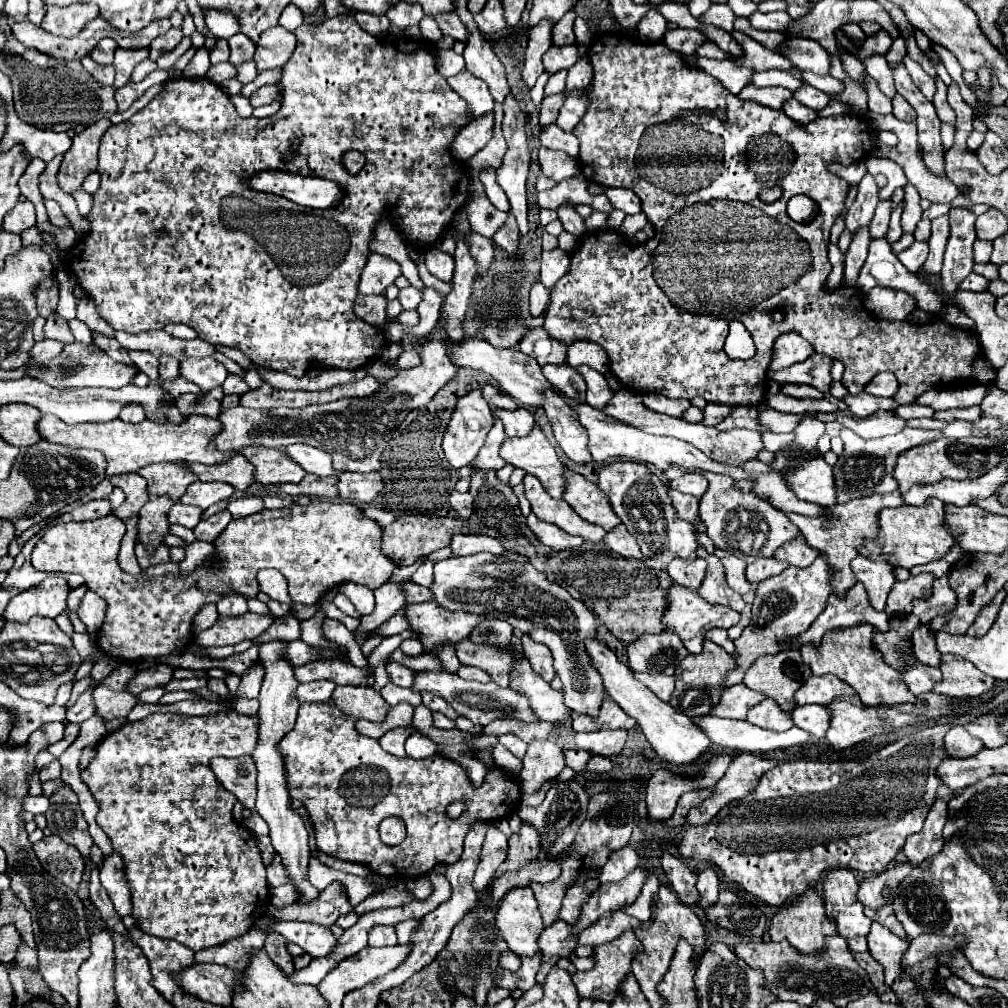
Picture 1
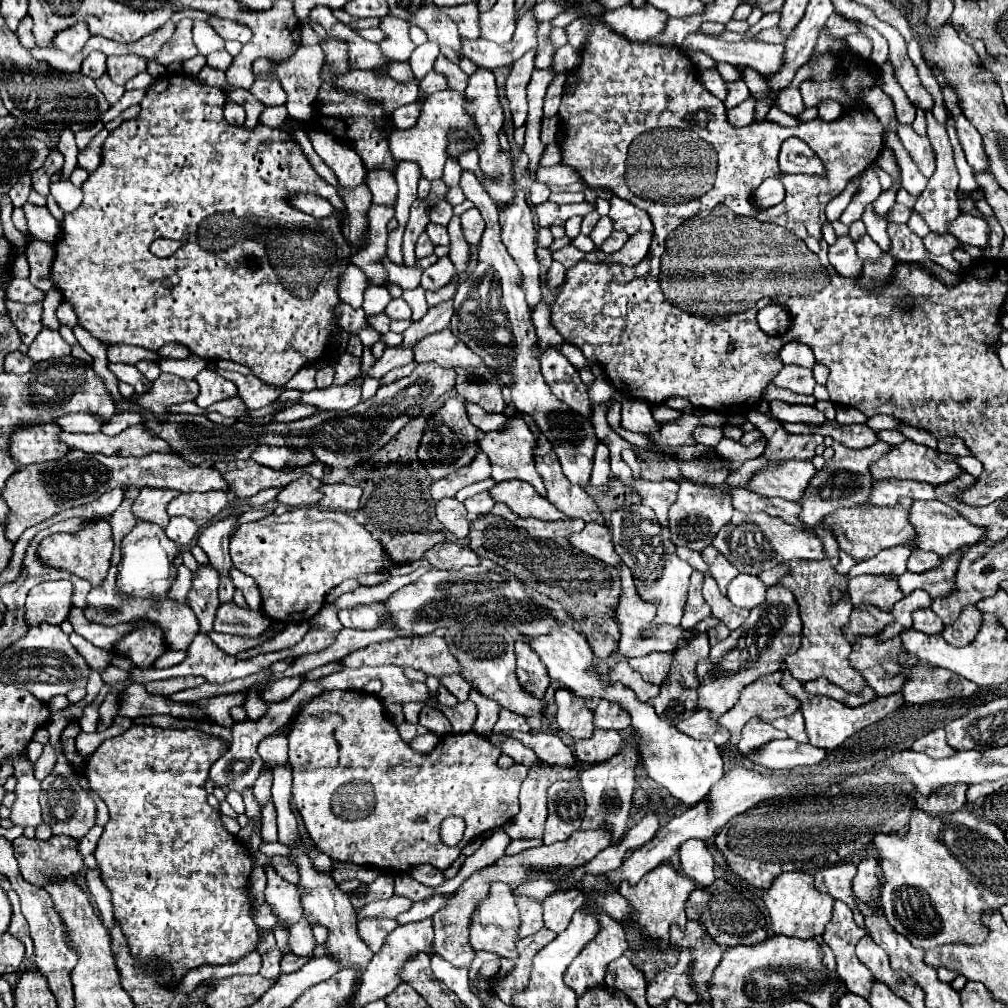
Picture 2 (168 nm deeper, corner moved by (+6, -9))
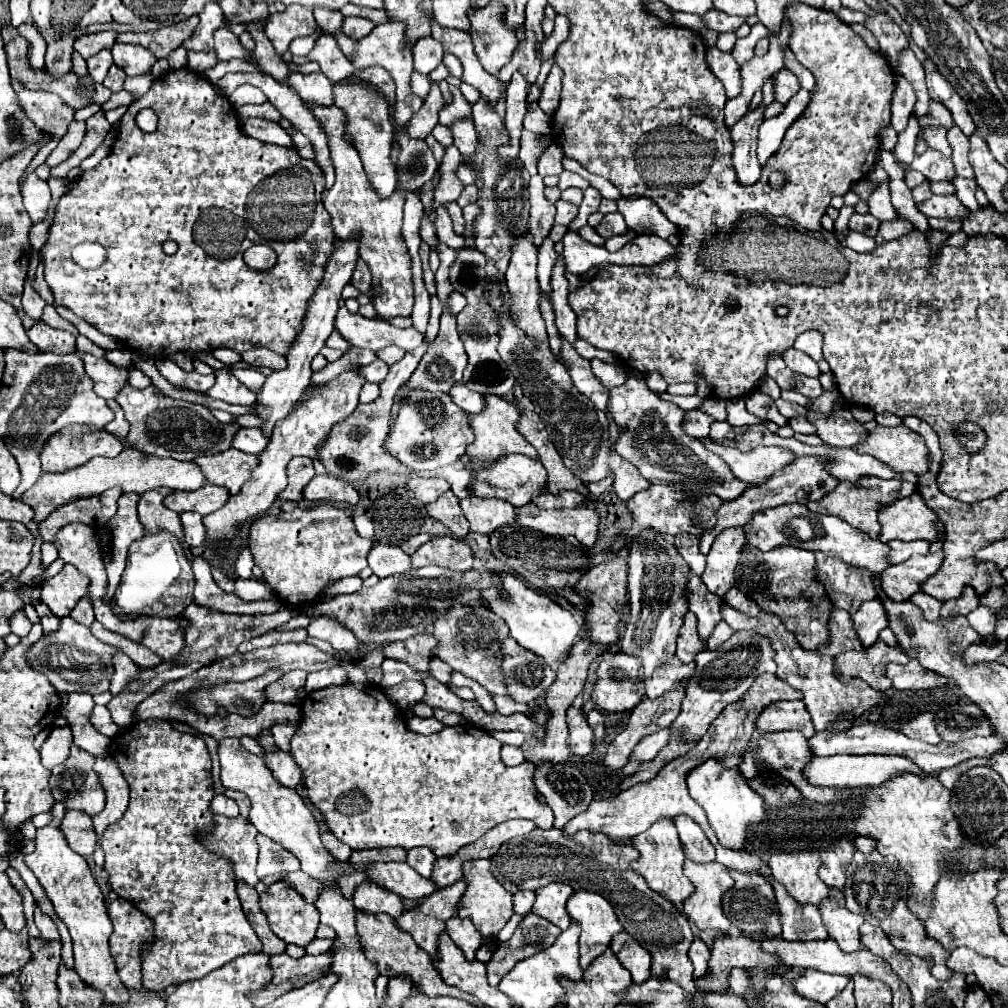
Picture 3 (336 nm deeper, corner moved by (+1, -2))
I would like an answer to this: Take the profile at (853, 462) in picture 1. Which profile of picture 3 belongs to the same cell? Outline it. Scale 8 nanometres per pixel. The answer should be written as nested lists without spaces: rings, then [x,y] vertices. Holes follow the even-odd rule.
[[[802,456],[802,458],[794,460],[794,464],[788,464],[786,468],[782,468],[782,472],[776,472],[766,484],[748,488],[738,500],[724,502],[724,506],[718,510],[718,524],[716,524],[716,528],[714,528],[712,532],[702,534],[702,538],[700,538],[700,550],[702,550],[702,554],[708,554],[712,542],[714,542],[714,536],[716,536],[720,530],[746,524],[746,520],[750,518],[752,512],[762,510],[762,508],[782,506],[782,504],[794,504],[794,502],[808,506],[808,502],[818,502],[818,500],[822,500],[826,494],[830,494],[830,492],[838,486],[838,482],[840,482],[840,480],[828,470],[826,458],[822,458],[822,456]]]

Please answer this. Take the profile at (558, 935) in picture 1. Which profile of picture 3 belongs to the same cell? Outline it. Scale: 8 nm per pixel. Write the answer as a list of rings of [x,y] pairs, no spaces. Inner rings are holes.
[[[528,914],[514,936],[506,944],[500,944],[492,960],[486,964],[490,986],[498,986],[504,974],[508,974],[516,962],[548,948],[558,938],[558,934],[560,928],[536,914]]]

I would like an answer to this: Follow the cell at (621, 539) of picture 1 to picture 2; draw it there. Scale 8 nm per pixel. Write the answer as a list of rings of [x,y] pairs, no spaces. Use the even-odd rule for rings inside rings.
[[[587,523],[581,533],[573,533],[569,537],[569,543],[575,549],[579,549],[579,551],[583,551],[583,553],[587,553],[587,555],[591,555],[591,557],[595,557],[595,559],[599,559],[603,563],[617,565],[621,561],[617,557],[615,549],[613,549],[611,535],[609,535],[609,529],[605,525]]]

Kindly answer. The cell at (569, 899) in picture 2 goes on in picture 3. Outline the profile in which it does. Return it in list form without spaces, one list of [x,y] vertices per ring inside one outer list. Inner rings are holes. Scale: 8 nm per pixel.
[[[552,882],[544,888],[538,888],[532,912],[556,924],[560,930],[566,930],[570,926],[570,914],[566,912],[566,900],[572,894],[574,894],[572,886],[564,882]]]

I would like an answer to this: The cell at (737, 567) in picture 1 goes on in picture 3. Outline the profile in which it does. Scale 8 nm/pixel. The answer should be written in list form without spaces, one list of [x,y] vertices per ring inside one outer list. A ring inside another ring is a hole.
[[[728,528],[716,536],[716,540],[708,552],[708,564],[702,574],[702,580],[708,586],[708,590],[718,594],[720,598],[736,582],[734,570],[738,566],[744,544],[746,544],[744,532],[738,528]]]

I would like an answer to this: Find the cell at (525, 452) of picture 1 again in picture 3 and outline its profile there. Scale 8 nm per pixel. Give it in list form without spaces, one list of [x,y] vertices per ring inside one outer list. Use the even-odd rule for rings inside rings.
[[[486,396],[486,408],[480,414],[472,416],[472,430],[476,434],[476,440],[466,450],[470,468],[474,472],[482,472],[482,470],[494,466],[498,460],[502,460],[502,456],[508,456],[508,454],[524,454],[538,462],[538,452],[534,452],[534,448],[526,442],[526,438],[522,438],[520,432],[516,430],[520,416],[522,416],[520,410],[514,404],[508,404],[504,398]]]

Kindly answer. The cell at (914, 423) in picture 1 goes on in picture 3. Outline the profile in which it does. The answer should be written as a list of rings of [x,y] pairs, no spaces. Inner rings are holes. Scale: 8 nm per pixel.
[[[875,420],[863,424],[868,431],[872,430],[872,432],[862,444],[856,446],[858,452],[878,458],[880,462],[892,466],[896,472],[910,470],[922,476],[930,470],[930,464],[928,464],[930,452],[922,436],[918,436],[906,426],[886,428],[886,426],[877,425]]]

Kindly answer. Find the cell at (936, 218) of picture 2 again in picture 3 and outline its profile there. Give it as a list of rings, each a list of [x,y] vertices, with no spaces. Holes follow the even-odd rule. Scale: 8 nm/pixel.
[[[930,126],[930,128],[926,128],[926,134],[923,132],[922,135],[930,148],[936,148],[946,158],[952,158],[952,148],[950,148],[950,144],[946,140],[946,132],[948,130],[942,128],[942,126]]]

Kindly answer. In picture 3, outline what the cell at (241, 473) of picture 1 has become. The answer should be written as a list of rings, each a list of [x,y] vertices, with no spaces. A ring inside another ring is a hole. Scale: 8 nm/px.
[[[126,448],[116,458],[96,456],[96,458],[88,460],[86,464],[66,470],[66,472],[42,472],[40,480],[32,488],[28,488],[20,500],[26,502],[28,506],[32,506],[34,522],[36,520],[42,522],[48,518],[50,512],[54,512],[56,508],[60,508],[68,502],[98,496],[114,486],[122,486],[124,492],[142,494],[146,490],[158,488],[158,486],[166,486],[172,490],[196,490],[196,488],[202,488],[204,484],[208,484],[208,482],[196,462],[178,462],[174,458],[158,458],[154,454]]]

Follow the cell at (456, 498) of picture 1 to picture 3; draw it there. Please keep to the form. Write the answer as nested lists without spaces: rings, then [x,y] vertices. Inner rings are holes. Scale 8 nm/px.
[[[452,492],[442,494],[436,502],[428,504],[426,510],[430,512],[432,518],[436,518],[444,526],[448,526],[456,538],[466,538],[468,536],[468,532],[470,532],[468,520],[466,520],[466,516],[460,508],[458,498]]]

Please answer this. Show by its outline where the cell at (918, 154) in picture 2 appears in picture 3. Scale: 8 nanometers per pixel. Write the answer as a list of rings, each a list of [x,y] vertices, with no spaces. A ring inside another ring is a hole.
[[[926,148],[924,154],[918,154],[912,163],[898,163],[904,171],[915,170],[922,172],[928,180],[952,180],[954,178],[954,164],[952,160],[944,158],[934,148]]]

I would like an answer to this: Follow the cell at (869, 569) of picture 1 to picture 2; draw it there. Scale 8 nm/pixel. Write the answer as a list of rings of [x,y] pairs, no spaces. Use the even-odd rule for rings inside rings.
[[[901,545],[901,547],[891,547],[885,551],[879,551],[875,555],[875,559],[865,559],[859,561],[851,571],[849,571],[849,579],[863,575],[863,573],[871,573],[871,575],[901,575],[907,571],[907,559],[911,555],[911,547]]]

